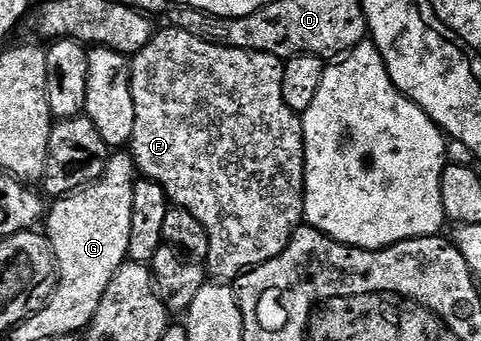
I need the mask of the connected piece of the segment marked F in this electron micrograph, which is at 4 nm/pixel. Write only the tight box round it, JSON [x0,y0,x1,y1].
[131,27,305,283]

